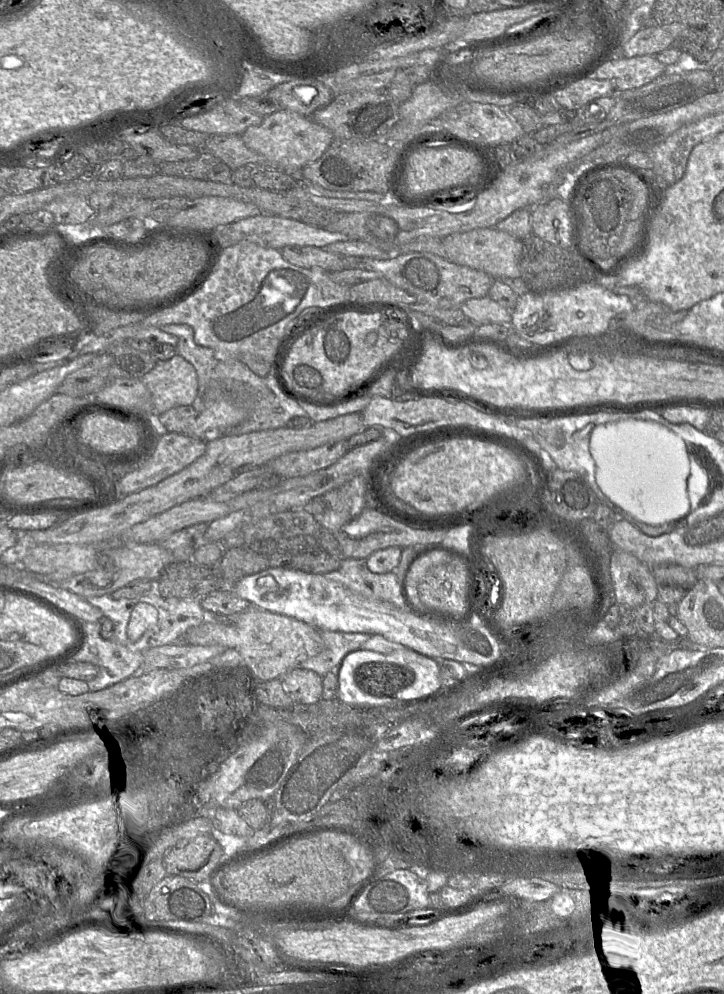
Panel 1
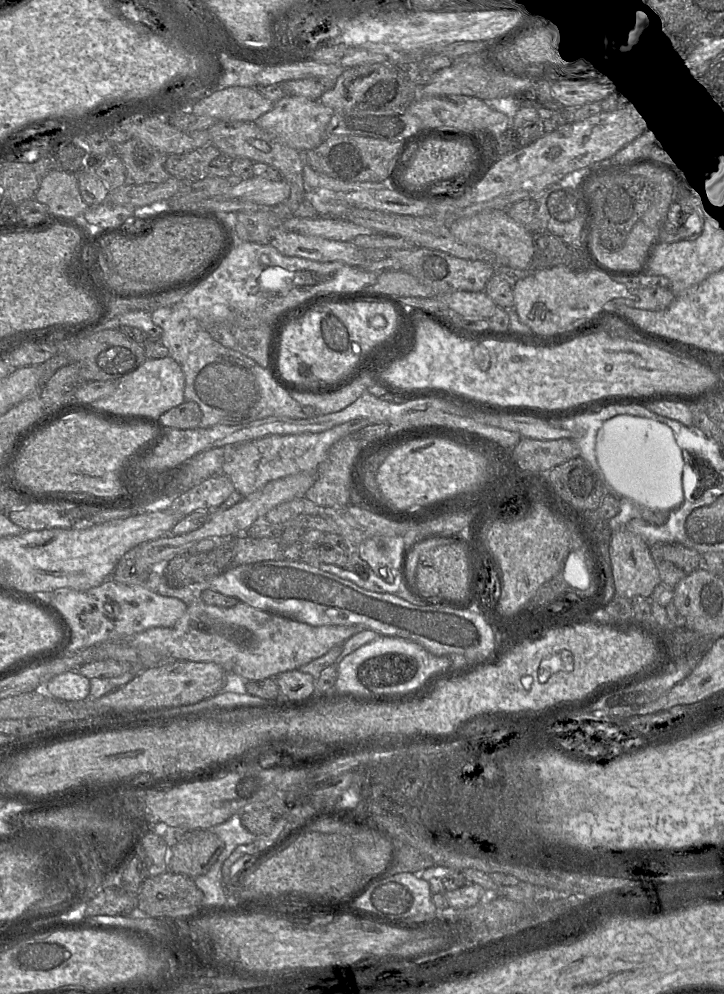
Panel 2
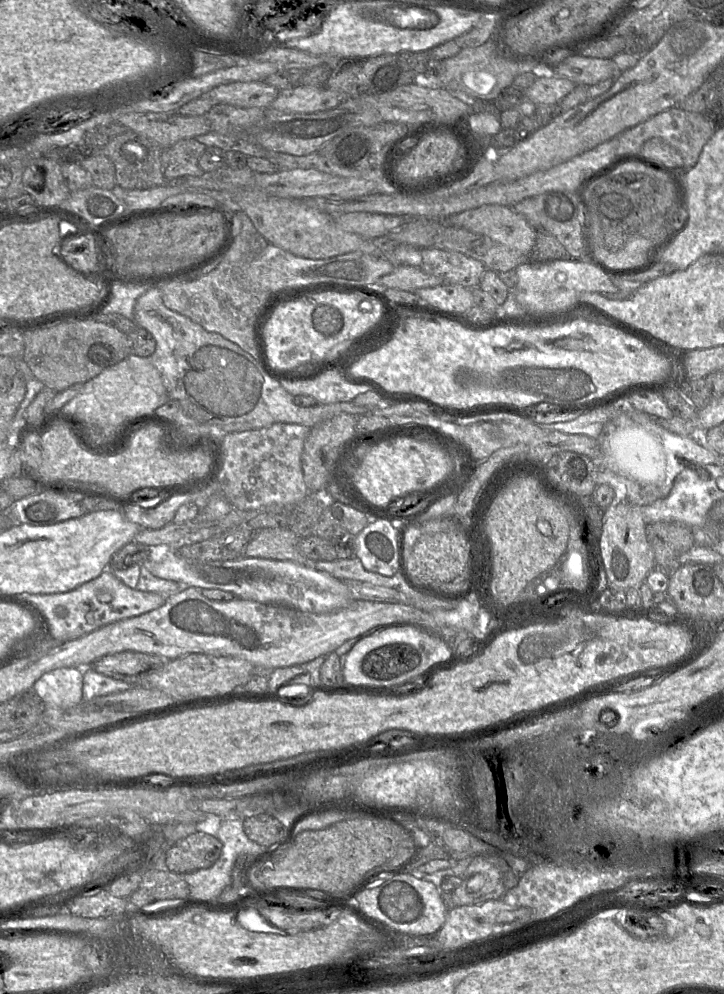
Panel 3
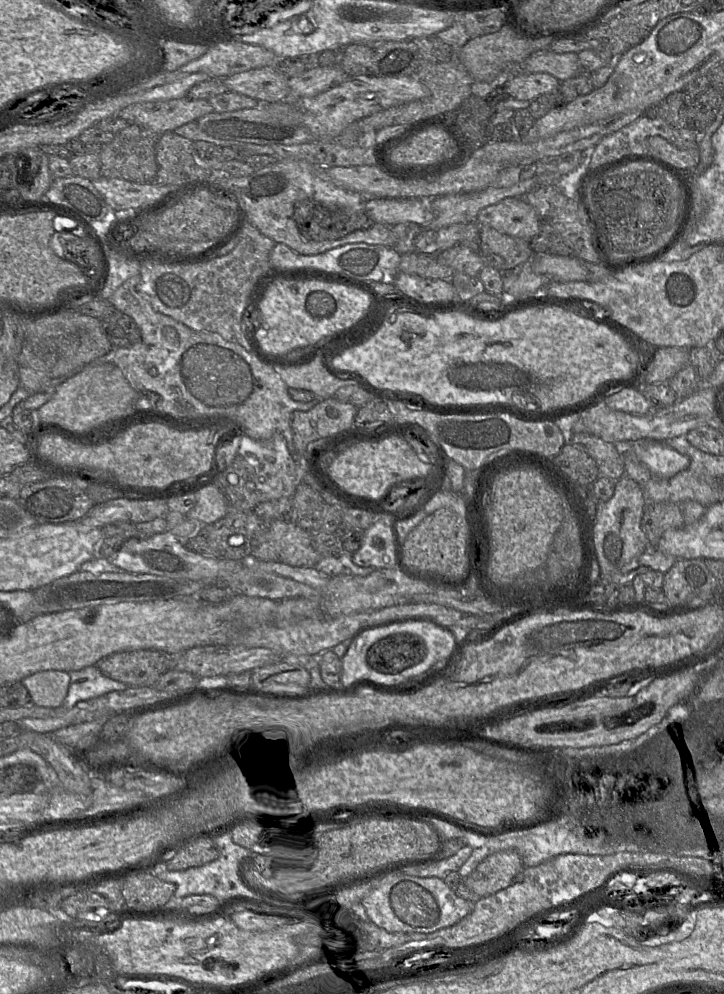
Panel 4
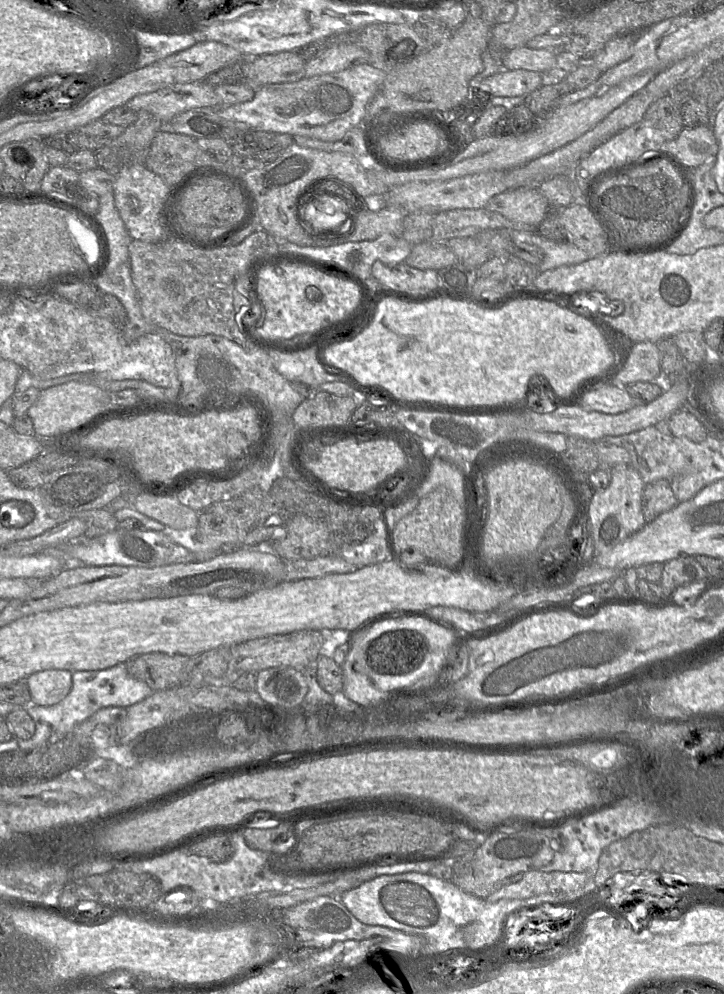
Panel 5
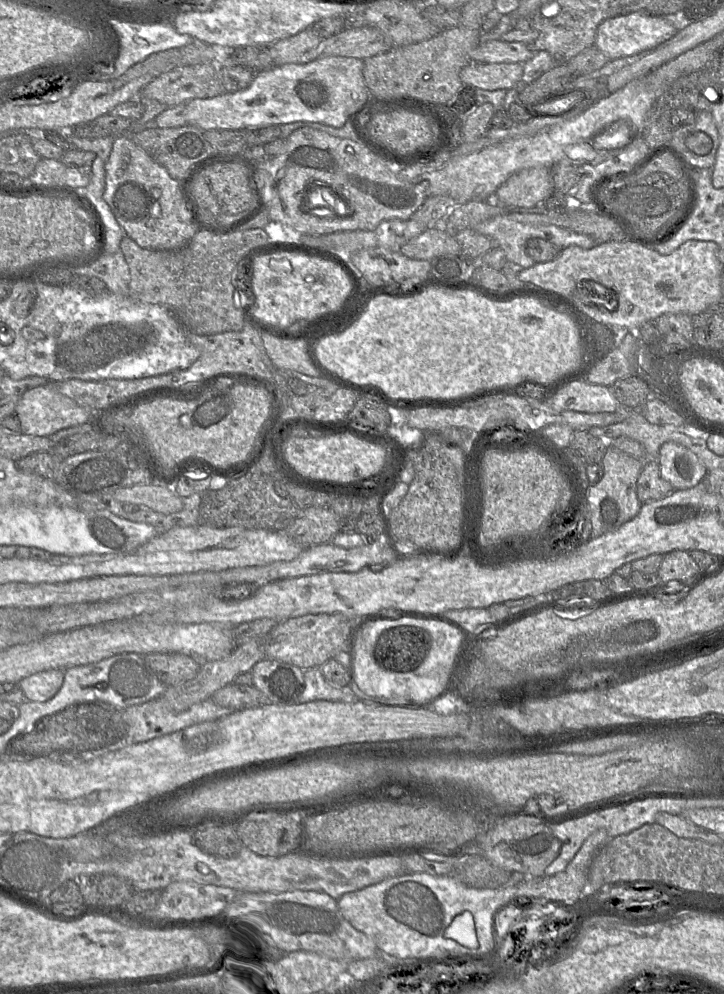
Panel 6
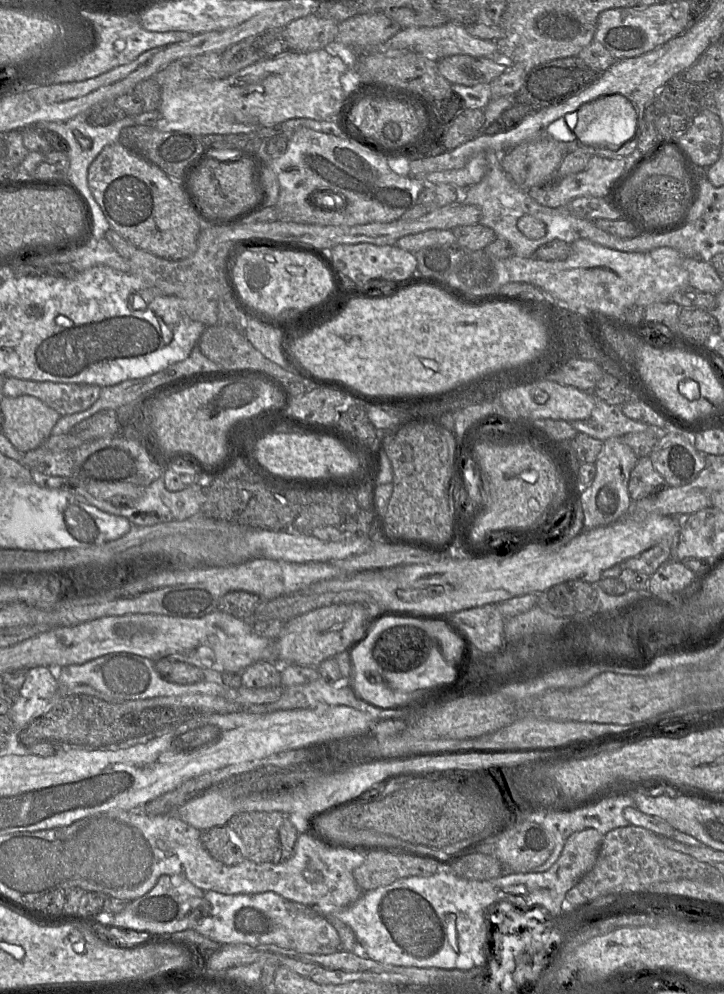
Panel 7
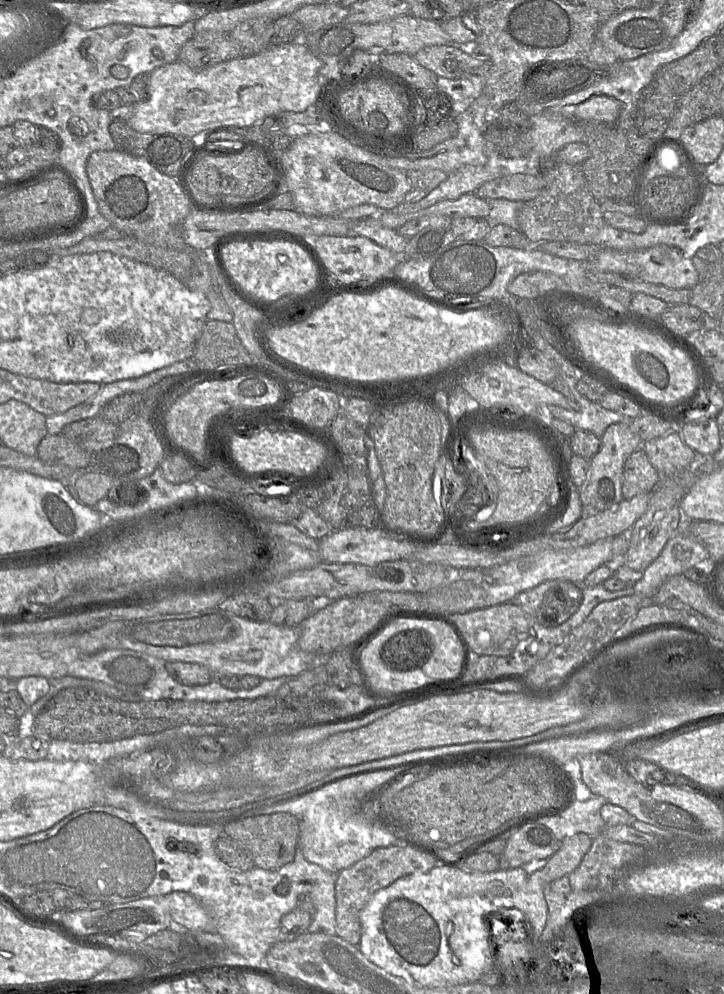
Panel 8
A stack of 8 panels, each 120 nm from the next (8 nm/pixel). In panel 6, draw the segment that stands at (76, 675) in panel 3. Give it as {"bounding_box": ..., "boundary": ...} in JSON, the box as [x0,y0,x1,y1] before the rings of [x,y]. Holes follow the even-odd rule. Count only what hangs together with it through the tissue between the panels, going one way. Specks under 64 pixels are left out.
{"bounding_box":[19,669,66,702],"boundary":[[[51,669],[32,674],[19,682],[26,699],[32,702],[45,702],[60,690],[66,669]]]}

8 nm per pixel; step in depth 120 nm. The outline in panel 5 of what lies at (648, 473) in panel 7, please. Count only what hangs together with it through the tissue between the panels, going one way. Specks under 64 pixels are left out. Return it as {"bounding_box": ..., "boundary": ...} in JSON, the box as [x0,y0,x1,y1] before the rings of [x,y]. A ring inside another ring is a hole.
{"bounding_box":[642,479,679,522],"boundary":[[[668,479],[645,484],[642,492],[642,511],[645,522],[653,521],[660,514],[673,509],[679,502]]]}

